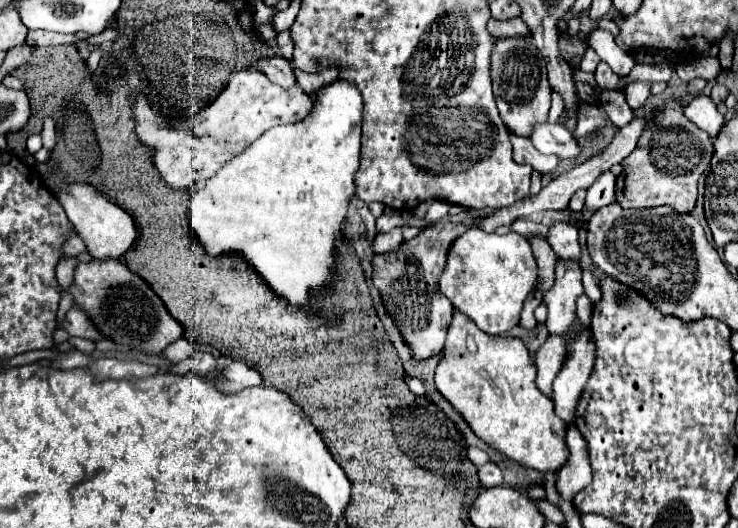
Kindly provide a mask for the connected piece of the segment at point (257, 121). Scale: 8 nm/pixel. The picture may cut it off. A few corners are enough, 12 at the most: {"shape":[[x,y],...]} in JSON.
{"shape":[[233,72],[193,118],[137,94],[139,142],[173,190],[201,188],[313,100]]}

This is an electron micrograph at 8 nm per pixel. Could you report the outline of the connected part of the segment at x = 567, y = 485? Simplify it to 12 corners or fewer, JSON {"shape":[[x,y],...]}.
{"shape":[[567,430],[569,460],[557,472],[561,498],[573,500],[591,484],[587,442]]}

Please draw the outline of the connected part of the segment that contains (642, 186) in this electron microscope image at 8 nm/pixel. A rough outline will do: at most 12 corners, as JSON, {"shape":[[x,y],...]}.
{"shape":[[677,98],[621,162],[617,204],[691,212],[709,134]]}

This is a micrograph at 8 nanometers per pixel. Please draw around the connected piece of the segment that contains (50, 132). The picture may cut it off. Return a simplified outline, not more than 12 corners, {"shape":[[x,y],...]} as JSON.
{"shape":[[43,120],[43,146],[51,150],[55,144],[55,120]]}

